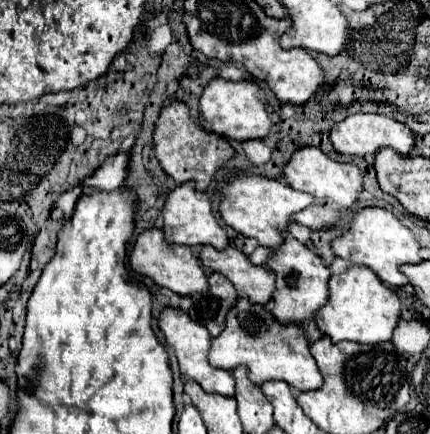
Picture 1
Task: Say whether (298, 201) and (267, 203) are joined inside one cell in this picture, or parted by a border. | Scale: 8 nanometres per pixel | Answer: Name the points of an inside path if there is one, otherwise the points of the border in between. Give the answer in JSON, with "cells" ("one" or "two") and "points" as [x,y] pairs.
{"cells":"one","points":[[283,205]]}

